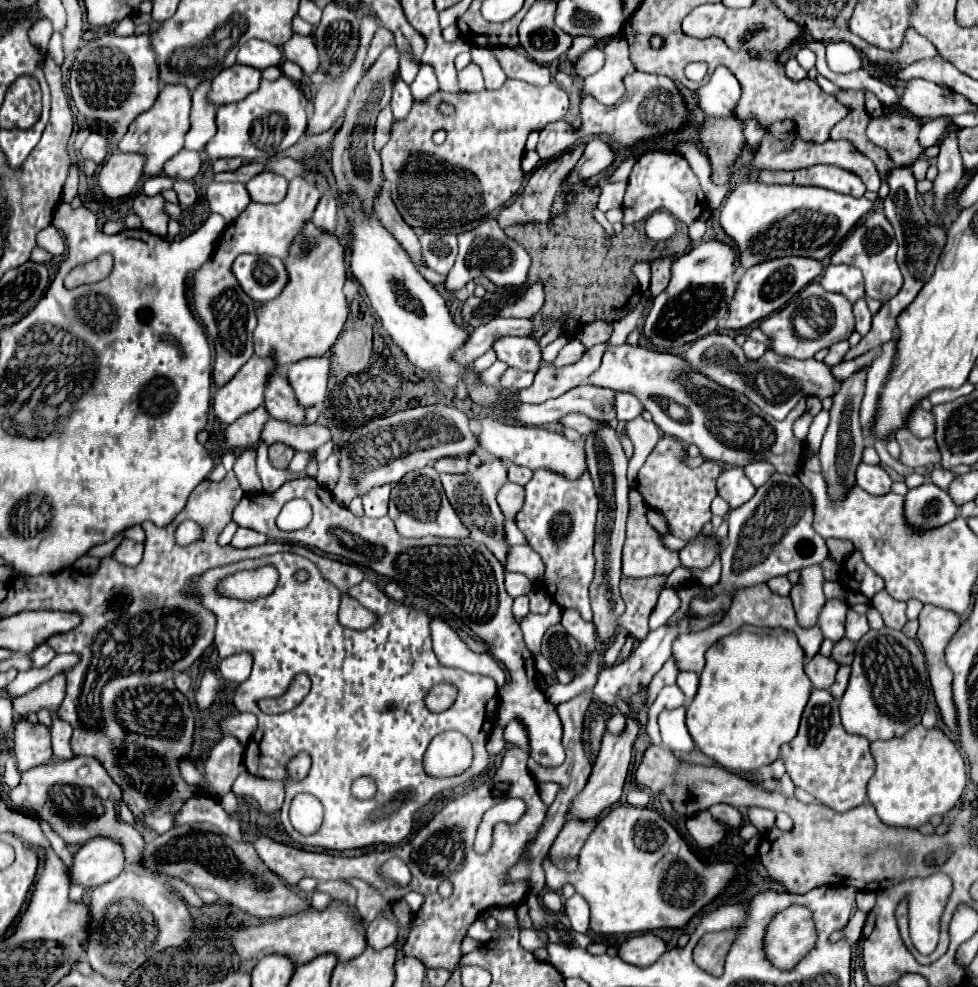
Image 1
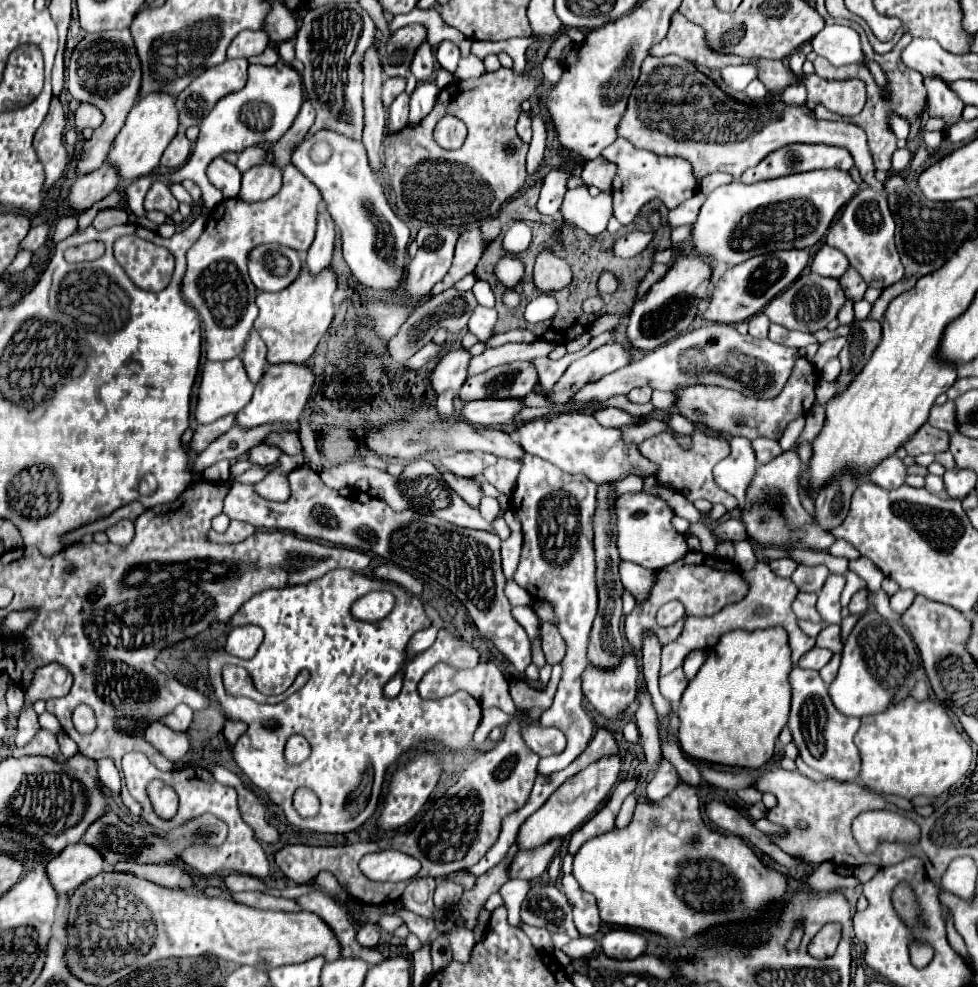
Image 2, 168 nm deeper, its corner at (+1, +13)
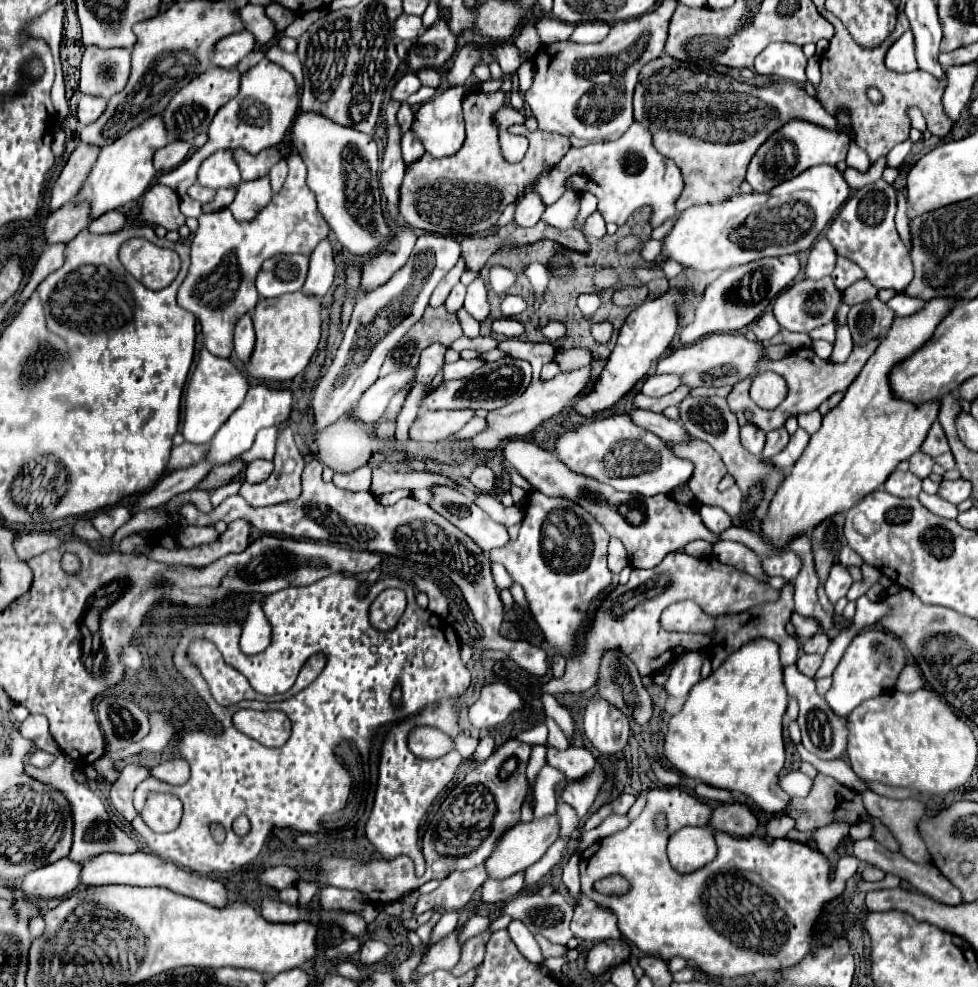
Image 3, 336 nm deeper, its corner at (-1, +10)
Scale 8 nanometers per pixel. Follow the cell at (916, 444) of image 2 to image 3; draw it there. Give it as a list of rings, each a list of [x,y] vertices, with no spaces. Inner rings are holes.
[[[937,421],[931,425],[931,429],[929,429],[929,433],[927,433],[927,437],[925,437],[923,445],[921,445],[921,451],[931,455],[931,457],[939,457],[939,455],[949,451],[947,437],[945,437],[945,433],[943,433],[943,429],[941,429],[941,425]]]

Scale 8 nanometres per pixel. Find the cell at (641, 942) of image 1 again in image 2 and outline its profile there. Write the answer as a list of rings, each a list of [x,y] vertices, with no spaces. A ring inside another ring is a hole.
[[[617,928],[607,932],[601,938],[601,950],[605,956],[609,958],[637,958],[641,954],[645,954],[647,950],[647,940],[641,932],[635,930],[627,930],[627,928]]]

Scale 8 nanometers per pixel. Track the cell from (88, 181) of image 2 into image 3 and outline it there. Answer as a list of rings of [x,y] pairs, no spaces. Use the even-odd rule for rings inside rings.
[[[75,201],[53,211],[45,221],[45,243],[69,243],[79,231],[89,225],[89,205],[77,205]]]

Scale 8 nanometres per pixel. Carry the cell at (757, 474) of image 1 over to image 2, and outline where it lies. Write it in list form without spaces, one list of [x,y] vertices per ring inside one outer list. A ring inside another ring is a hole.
[[[755,438],[753,440],[753,450],[757,454],[759,464],[767,464],[767,462],[771,462],[771,458],[777,458],[781,454],[779,442],[769,440],[769,438]]]

